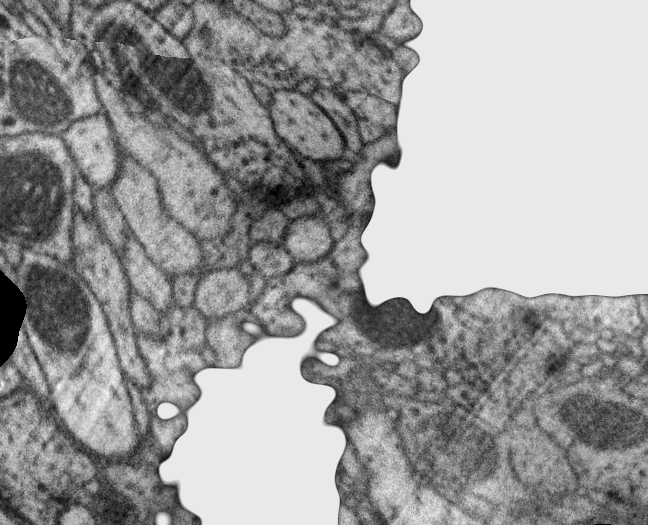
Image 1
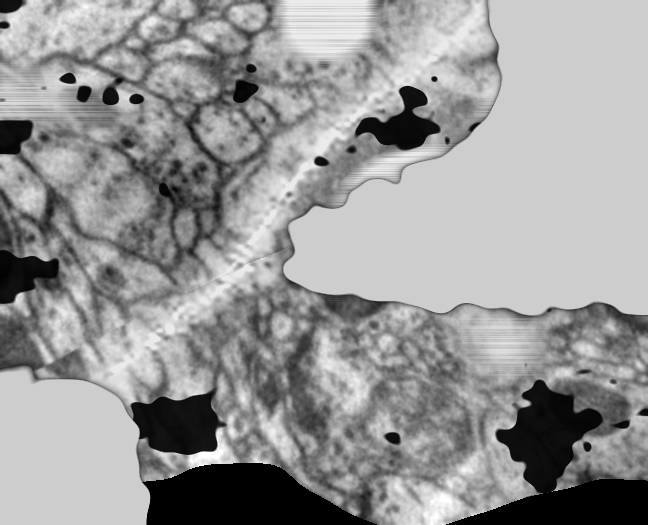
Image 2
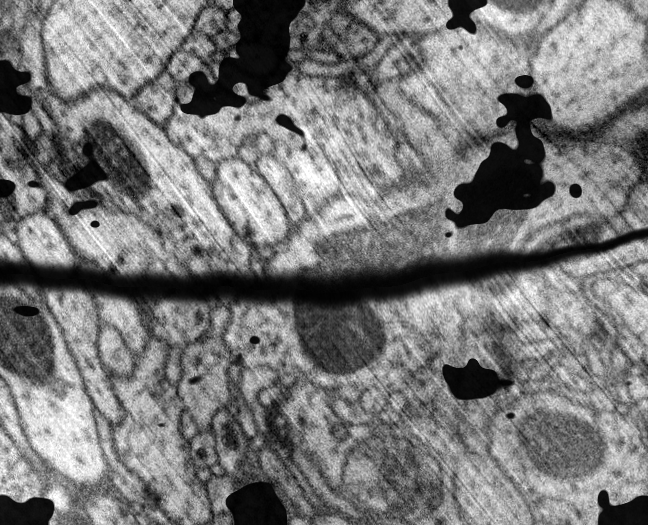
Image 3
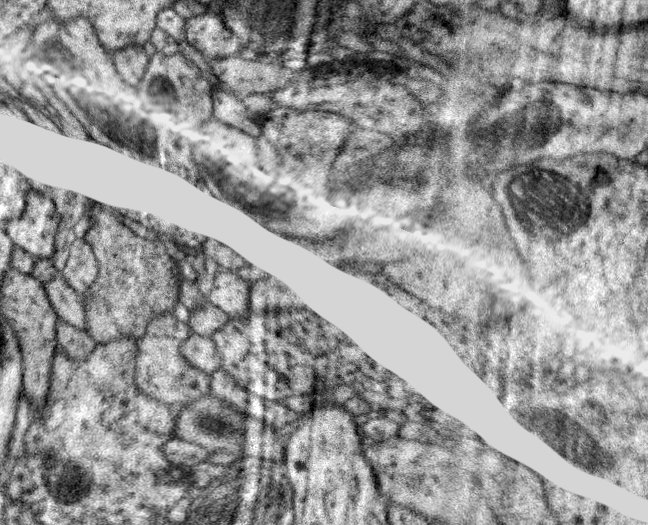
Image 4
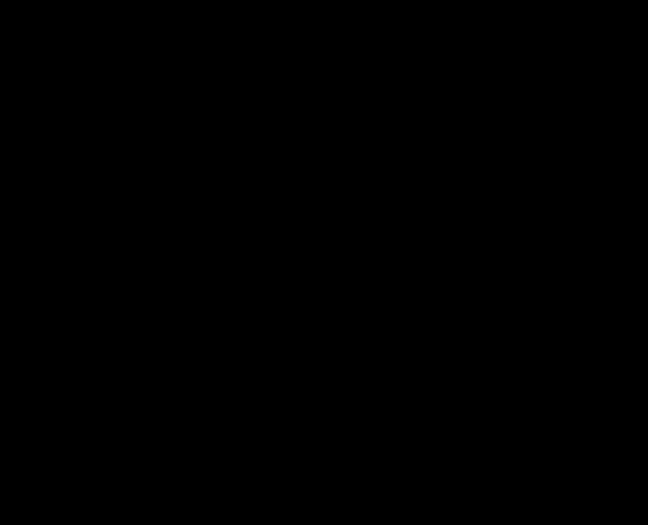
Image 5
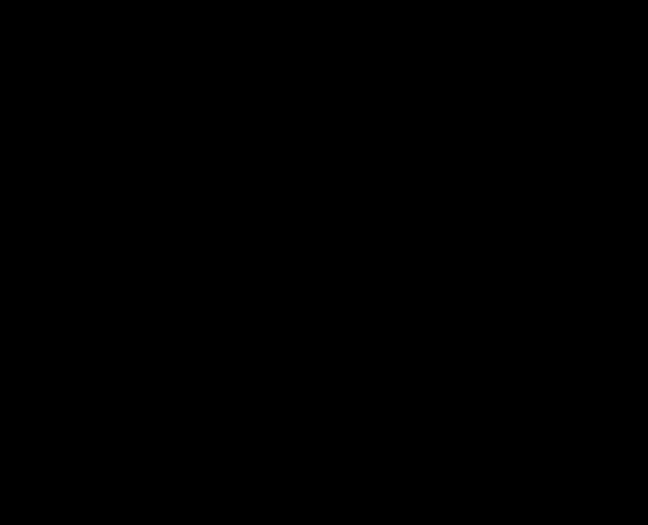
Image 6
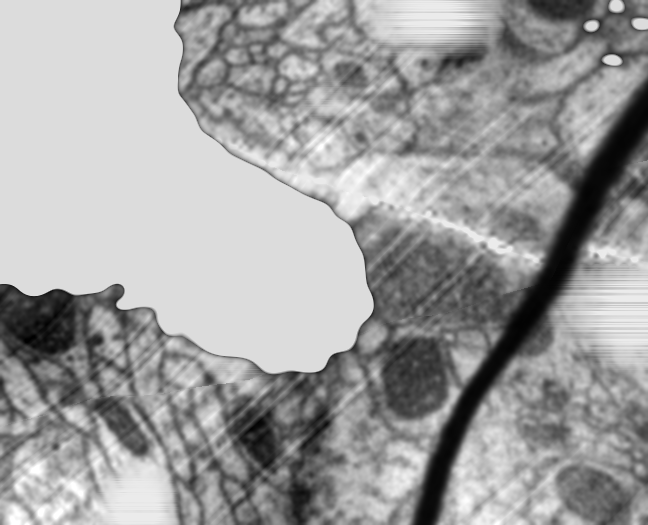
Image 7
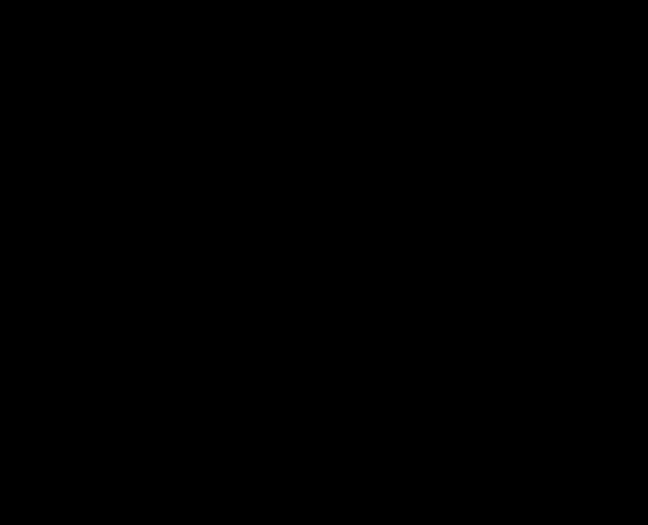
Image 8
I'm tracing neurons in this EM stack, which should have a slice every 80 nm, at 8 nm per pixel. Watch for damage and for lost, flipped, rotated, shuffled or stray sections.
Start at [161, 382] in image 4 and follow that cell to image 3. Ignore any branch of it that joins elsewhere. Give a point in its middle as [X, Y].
[205, 366]

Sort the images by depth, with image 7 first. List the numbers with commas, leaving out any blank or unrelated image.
7, 2, 3, 1, 4

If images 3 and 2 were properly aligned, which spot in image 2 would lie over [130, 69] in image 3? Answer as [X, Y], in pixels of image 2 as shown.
[90, 31]

